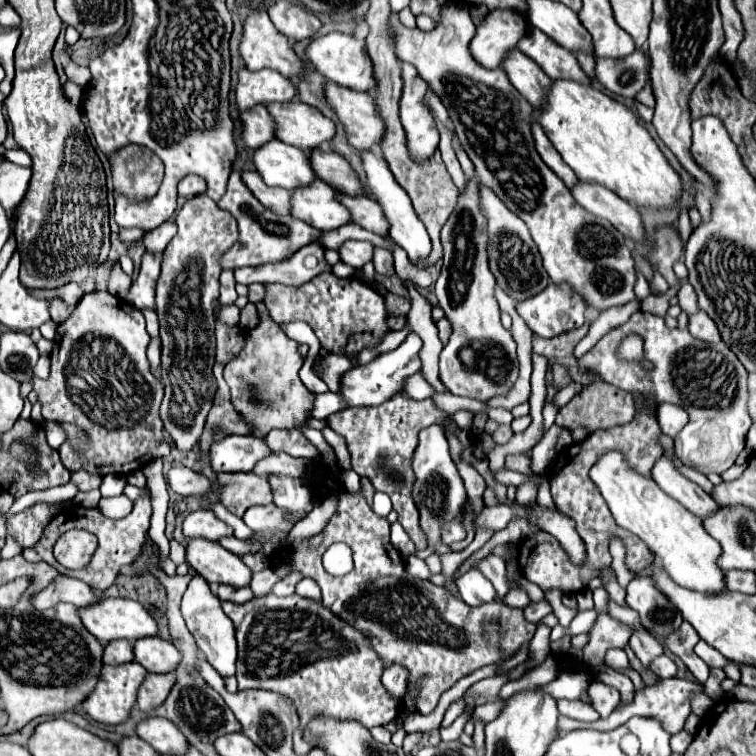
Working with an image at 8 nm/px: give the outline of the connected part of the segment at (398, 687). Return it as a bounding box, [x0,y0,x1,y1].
[383,665,409,699]

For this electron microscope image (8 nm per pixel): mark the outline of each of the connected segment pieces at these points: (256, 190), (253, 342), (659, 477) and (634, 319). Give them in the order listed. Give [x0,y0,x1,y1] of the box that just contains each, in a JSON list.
[[243,171,291,215],[225,303,313,437],[653,457,719,519],[579,311,751,475]]

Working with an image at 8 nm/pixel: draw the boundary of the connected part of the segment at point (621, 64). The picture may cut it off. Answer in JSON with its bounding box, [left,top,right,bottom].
[595,45,649,97]

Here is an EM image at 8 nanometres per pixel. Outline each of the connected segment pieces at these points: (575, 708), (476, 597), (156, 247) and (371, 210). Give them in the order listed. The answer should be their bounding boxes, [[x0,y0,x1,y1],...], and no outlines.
[[557,699,599,723],[457,567,497,607],[143,219,177,253],[339,193,389,235]]

